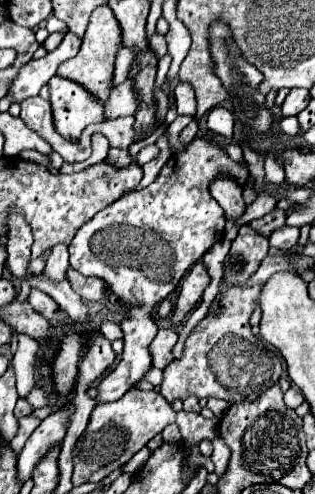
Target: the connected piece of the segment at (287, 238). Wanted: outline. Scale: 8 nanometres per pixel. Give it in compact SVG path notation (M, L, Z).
M281 227L275 233L271 233L269 243L275 249L287 251L287 249L291 249L297 243L297 239L299 239L299 227Z

